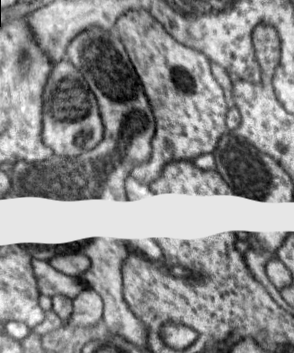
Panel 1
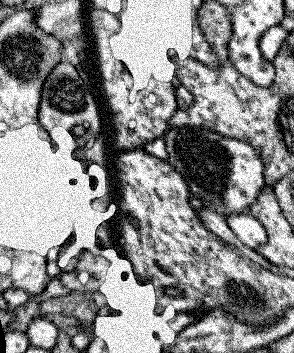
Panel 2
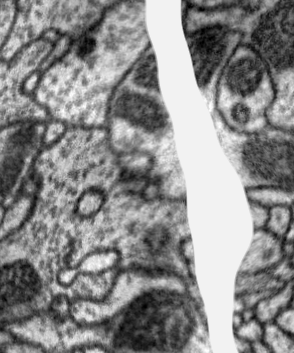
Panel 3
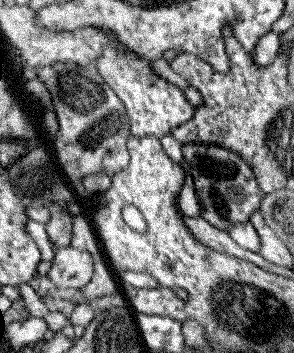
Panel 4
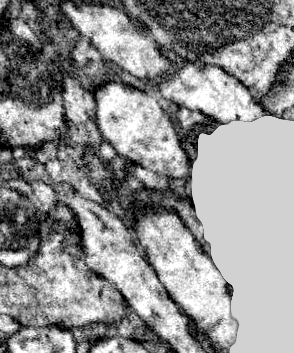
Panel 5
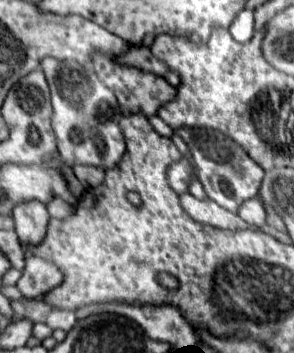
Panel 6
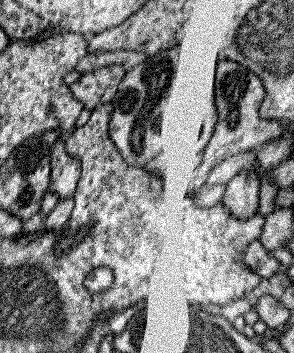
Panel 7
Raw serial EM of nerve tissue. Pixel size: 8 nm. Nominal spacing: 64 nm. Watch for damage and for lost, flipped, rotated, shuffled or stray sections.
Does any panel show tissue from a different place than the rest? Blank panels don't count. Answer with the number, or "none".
5

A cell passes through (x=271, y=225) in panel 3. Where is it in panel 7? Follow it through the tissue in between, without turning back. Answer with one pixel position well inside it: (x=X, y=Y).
(x=240, y=197)

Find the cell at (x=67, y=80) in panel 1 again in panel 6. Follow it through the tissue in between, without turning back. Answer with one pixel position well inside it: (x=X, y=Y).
(x=27, y=109)

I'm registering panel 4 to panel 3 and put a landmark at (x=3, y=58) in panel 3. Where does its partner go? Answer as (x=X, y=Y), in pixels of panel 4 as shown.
(x=228, y=73)

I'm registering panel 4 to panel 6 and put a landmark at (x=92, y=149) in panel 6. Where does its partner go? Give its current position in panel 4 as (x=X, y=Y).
(x=102, y=158)

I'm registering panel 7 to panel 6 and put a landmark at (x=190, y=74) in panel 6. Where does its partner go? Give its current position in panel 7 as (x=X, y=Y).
(x=48, y=76)

